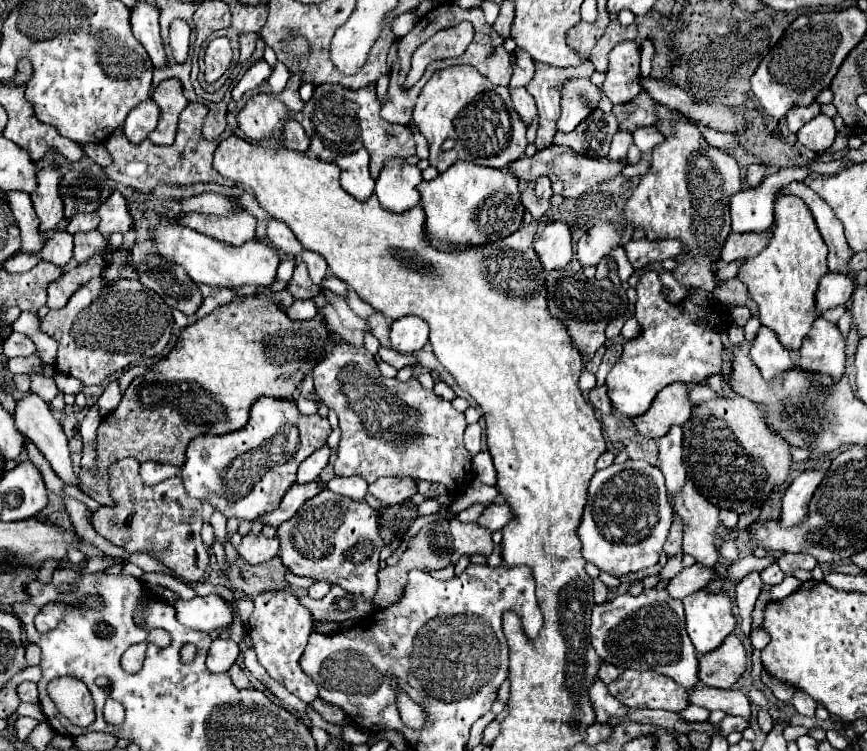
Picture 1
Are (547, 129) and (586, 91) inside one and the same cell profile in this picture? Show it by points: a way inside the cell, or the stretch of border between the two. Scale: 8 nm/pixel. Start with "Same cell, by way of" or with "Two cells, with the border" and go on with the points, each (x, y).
Two cells, with the border (557, 132), (556, 124), (561, 116), (561, 94), (559, 89), (563, 86), (563, 83), (569, 82), (571, 79), (590, 79)

